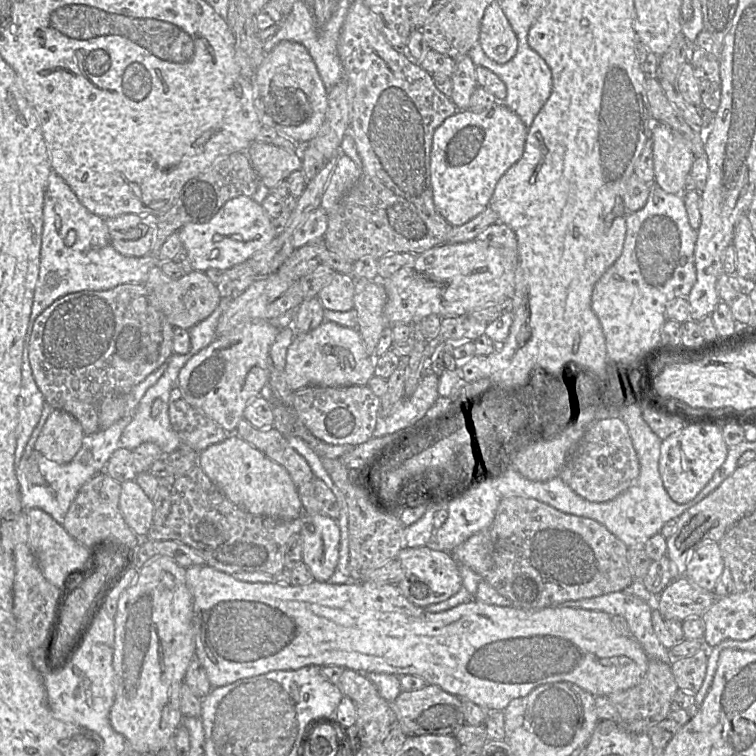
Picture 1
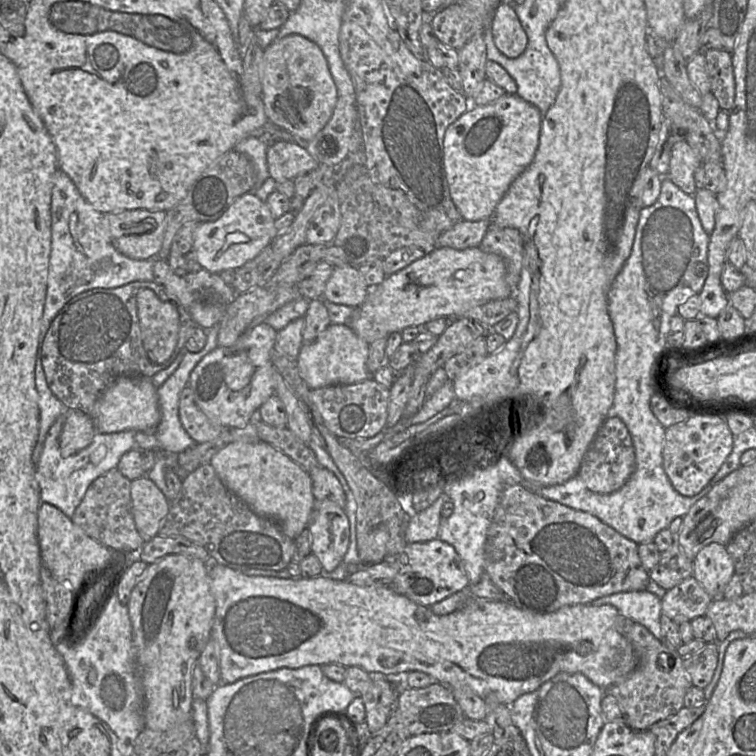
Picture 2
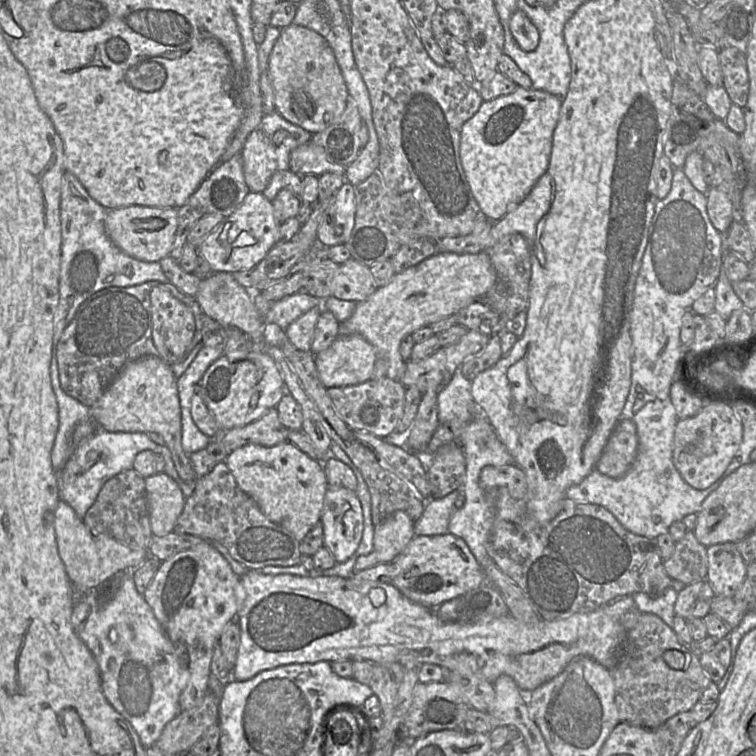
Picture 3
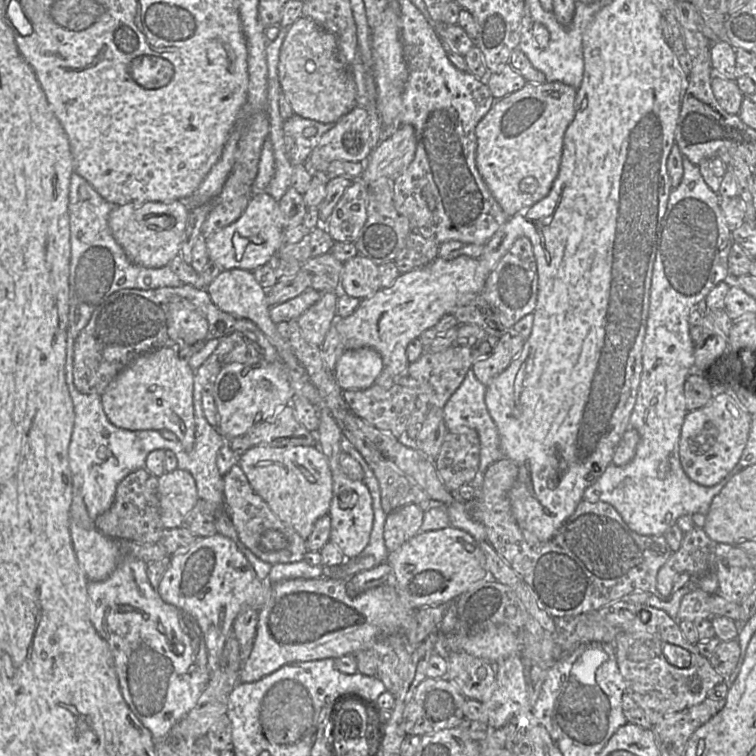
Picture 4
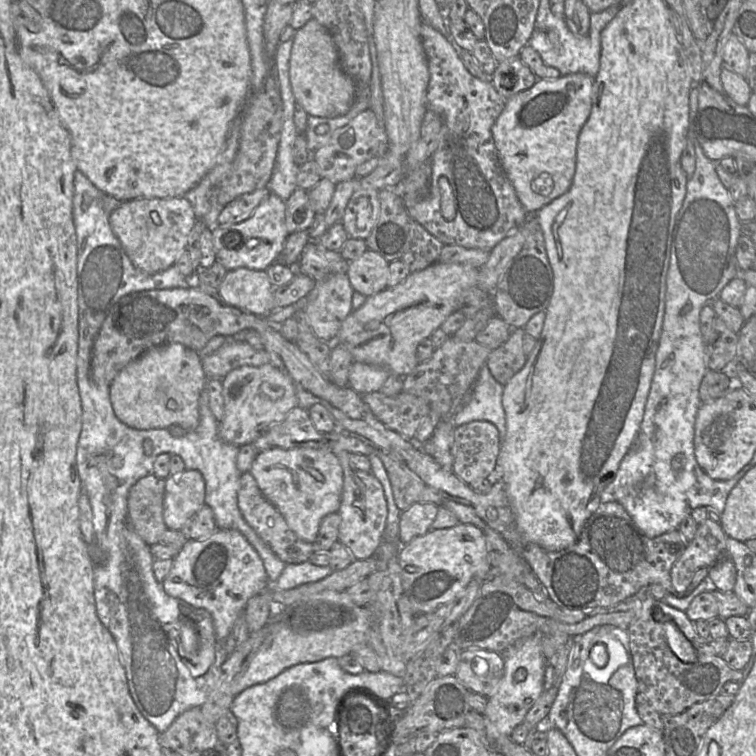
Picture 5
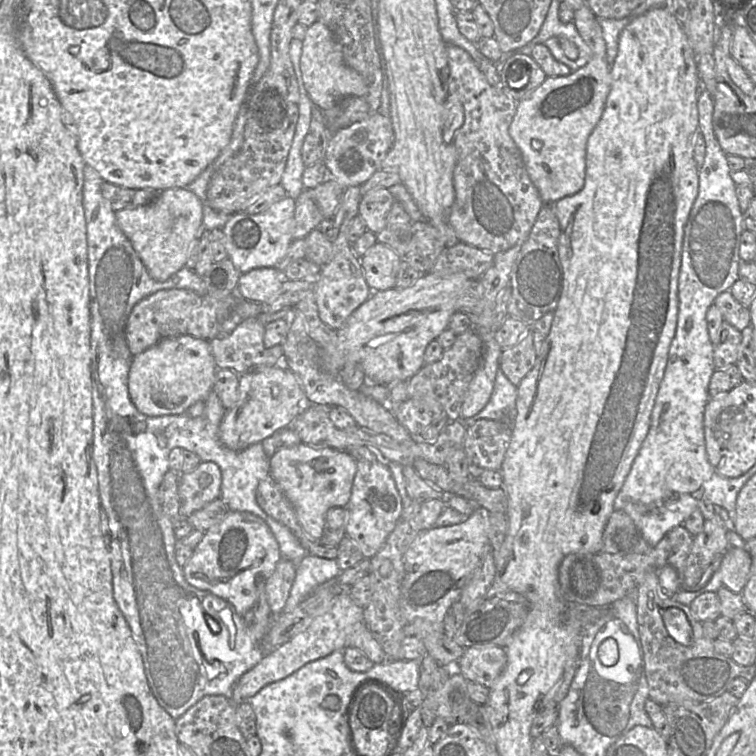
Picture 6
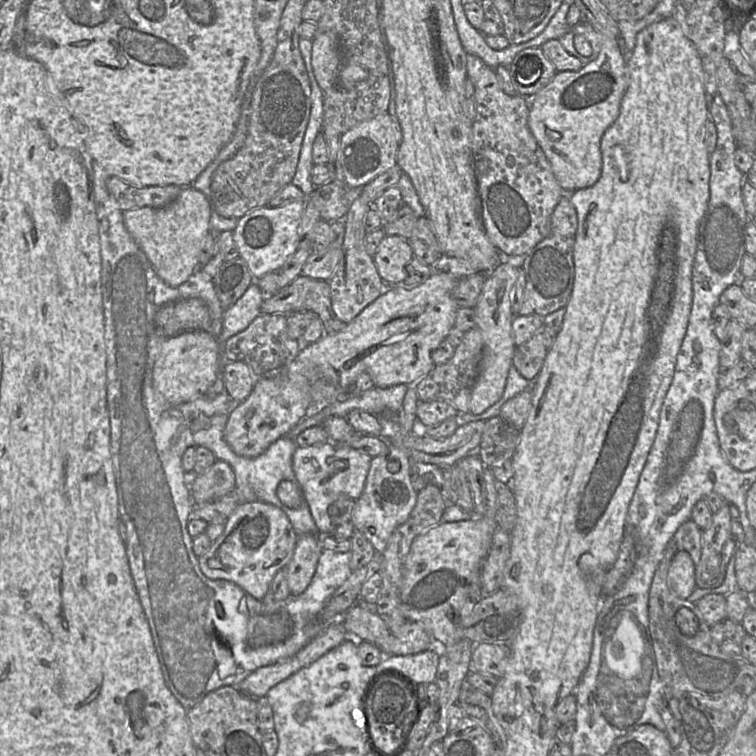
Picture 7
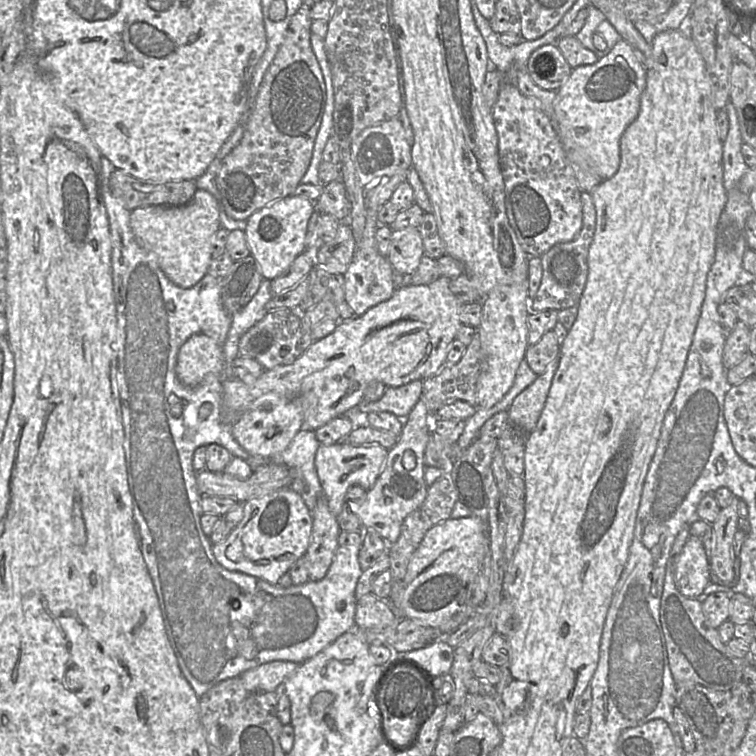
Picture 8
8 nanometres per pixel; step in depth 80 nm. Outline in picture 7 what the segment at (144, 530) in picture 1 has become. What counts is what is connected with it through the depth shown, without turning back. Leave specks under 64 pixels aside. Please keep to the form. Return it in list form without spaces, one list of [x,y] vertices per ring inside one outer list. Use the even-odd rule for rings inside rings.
[[[217,460],[202,473],[190,477],[190,491],[194,506],[224,497],[233,491],[234,486],[234,471],[222,460]]]

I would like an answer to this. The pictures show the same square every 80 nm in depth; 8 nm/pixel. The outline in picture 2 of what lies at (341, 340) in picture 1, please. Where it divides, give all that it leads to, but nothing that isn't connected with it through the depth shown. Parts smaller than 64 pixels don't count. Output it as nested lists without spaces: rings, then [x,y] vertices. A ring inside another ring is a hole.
[[[331,324],[313,342],[304,344],[296,358],[298,371],[310,389],[329,386],[344,386],[364,382],[370,379],[367,366],[369,344],[362,340],[353,329],[347,325]]]

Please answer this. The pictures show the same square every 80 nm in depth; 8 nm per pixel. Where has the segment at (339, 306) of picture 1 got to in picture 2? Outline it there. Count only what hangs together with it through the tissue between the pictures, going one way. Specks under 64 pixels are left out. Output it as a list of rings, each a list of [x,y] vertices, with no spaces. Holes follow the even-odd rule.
[[[339,267],[328,280],[321,300],[358,308],[366,301],[370,289],[358,267]]]

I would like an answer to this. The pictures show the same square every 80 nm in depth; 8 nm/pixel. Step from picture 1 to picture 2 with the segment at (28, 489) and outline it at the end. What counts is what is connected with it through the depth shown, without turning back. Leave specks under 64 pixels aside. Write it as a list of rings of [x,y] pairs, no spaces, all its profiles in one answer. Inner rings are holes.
[[[40,358],[36,365],[36,387],[40,395],[41,411],[45,411],[47,417],[51,417],[51,427],[43,442],[40,457],[35,464],[40,498],[42,503],[57,507],[71,518],[91,483],[108,471],[115,469],[122,455],[136,448],[135,434],[138,431],[126,430],[115,433],[96,431],[92,441],[85,448],[64,458],[59,448],[59,435],[63,426],[63,414],[68,408],[49,389]]]

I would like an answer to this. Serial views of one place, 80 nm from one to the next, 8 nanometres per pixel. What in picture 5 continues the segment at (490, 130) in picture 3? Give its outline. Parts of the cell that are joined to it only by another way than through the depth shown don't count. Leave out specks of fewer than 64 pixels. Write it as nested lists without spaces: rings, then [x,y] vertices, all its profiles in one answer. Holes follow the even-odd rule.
[[[573,73],[556,79],[538,79],[529,89],[508,98],[492,127],[500,166],[527,213],[534,213],[566,193],[576,171],[578,137],[592,108],[594,77]]]

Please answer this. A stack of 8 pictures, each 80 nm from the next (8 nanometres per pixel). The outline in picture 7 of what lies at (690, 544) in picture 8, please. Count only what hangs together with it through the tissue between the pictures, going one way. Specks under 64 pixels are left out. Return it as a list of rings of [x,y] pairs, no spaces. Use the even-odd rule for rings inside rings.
[[[678,551],[667,573],[667,584],[677,597],[687,599],[697,588],[695,581],[696,563],[686,551]]]

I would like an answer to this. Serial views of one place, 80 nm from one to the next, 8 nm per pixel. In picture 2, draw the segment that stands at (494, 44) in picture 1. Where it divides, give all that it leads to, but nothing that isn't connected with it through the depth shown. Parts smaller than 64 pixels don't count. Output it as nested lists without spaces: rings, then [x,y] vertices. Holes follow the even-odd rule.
[[[510,1],[495,8],[490,30],[497,49],[508,58],[517,58],[527,47],[528,38]]]

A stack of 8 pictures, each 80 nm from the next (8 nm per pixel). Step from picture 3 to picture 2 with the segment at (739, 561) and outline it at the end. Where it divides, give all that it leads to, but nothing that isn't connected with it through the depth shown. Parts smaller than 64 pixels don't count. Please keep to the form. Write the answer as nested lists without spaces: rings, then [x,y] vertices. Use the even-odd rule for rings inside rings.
[[[711,543],[693,559],[692,577],[713,599],[724,598],[723,591],[734,574],[734,563],[725,545]]]

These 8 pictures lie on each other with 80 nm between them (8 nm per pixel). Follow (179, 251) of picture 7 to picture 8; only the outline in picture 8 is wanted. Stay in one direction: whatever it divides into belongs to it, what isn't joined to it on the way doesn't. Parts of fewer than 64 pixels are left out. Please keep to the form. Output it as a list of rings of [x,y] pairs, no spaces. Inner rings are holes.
[[[198,189],[193,198],[181,206],[148,206],[131,211],[130,226],[137,243],[157,260],[161,270],[177,286],[191,288],[207,273],[212,260],[211,243],[220,226],[220,202],[211,193]]]

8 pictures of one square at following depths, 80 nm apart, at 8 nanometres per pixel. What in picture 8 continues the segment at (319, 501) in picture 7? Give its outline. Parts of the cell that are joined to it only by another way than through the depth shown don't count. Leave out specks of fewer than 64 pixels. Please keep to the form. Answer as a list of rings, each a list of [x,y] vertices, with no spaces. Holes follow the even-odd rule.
[[[343,442],[321,445],[314,458],[314,469],[321,484],[322,495],[326,499],[330,511],[338,516],[344,507],[345,496],[353,486],[361,486],[370,490],[386,461],[389,449],[378,445],[349,445]]]

